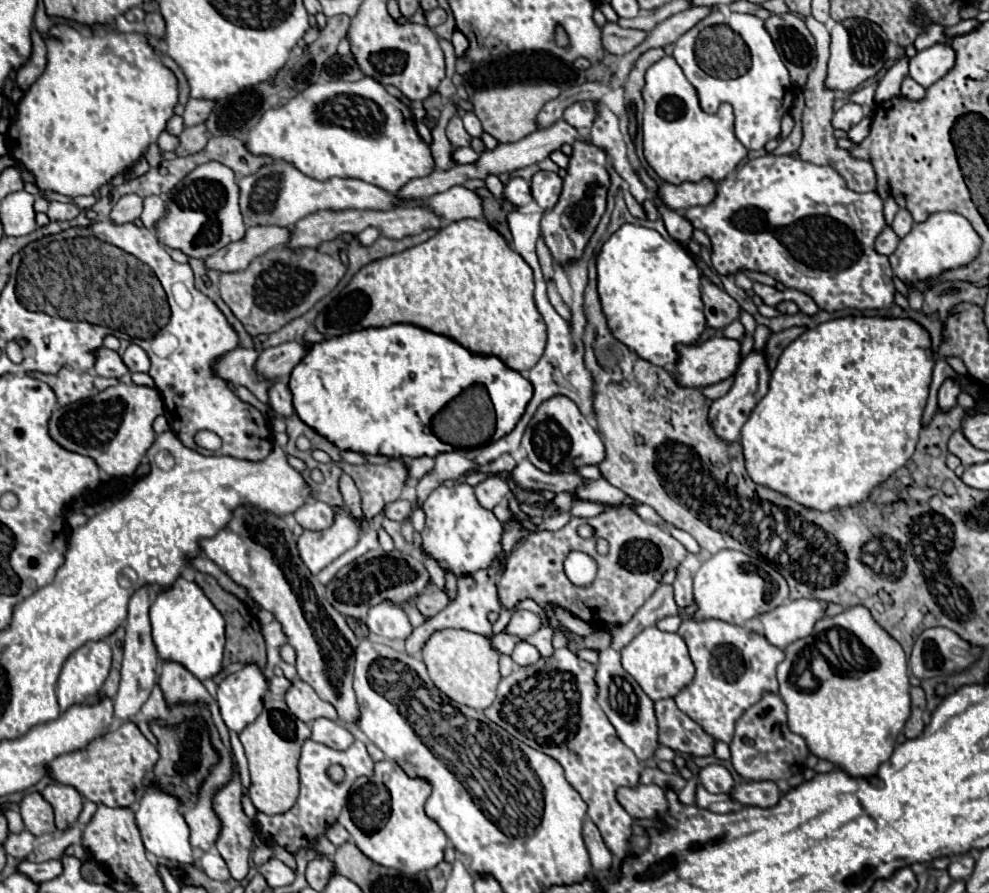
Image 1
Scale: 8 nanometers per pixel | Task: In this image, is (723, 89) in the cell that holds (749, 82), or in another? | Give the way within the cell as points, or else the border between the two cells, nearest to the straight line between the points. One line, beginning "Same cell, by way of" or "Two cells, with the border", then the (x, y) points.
Same cell, by way of (737, 96)

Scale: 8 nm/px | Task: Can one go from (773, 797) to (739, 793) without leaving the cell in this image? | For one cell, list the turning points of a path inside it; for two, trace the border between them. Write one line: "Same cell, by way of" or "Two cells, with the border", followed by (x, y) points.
Same cell, by way of (762, 786), (741, 791)

